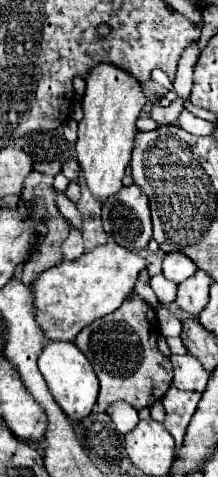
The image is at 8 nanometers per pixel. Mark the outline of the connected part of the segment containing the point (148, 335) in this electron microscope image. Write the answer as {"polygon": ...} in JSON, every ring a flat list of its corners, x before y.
{"polygon":[[131,294,121,308,91,322,77,334,75,344,89,358,101,382,97,410,107,412,107,408,119,400,127,402,135,410,141,410,161,400,173,380,173,366,171,360,157,348,157,338,159,322,155,308,145,304,137,294]]}

